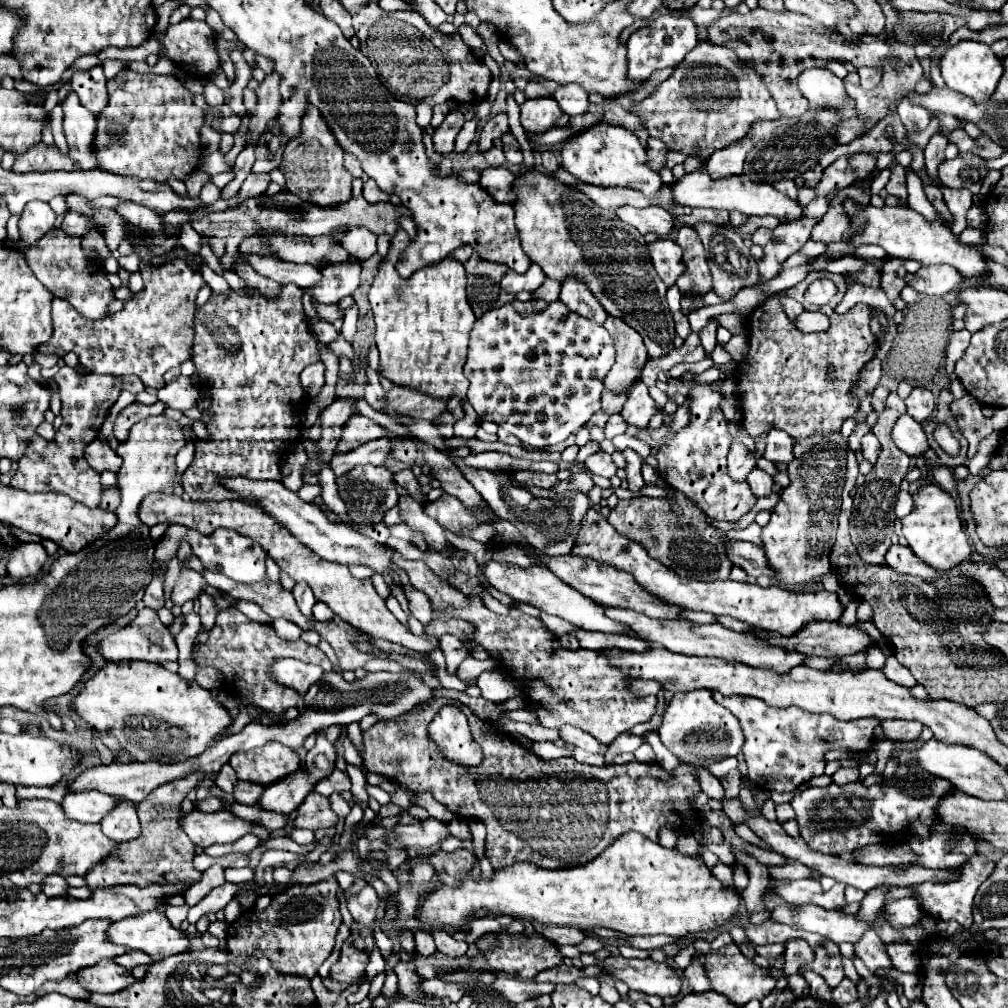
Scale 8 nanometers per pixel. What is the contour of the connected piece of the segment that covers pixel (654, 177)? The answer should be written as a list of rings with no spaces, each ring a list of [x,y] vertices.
[[[592,126],[580,134],[570,136],[562,142],[562,168],[576,176],[580,182],[596,184],[596,186],[622,186],[640,190],[646,196],[654,196],[664,184],[660,182],[658,172],[650,170],[646,164],[646,150],[640,146],[638,138],[624,130],[612,126]]]

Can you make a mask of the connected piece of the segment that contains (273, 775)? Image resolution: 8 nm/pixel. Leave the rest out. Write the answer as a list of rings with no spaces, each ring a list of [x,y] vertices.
[[[268,742],[262,748],[262,754],[236,754],[230,758],[230,766],[236,770],[238,780],[252,784],[274,784],[286,778],[292,772],[302,768],[302,760],[294,750]]]

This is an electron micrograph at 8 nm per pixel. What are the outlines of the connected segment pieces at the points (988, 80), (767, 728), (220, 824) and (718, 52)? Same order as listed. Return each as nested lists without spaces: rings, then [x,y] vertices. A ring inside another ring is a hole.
[[[974,40],[958,42],[952,48],[948,48],[948,52],[940,60],[940,70],[942,70],[942,78],[948,88],[970,96],[974,102],[990,100],[990,96],[996,90],[998,80],[1004,74],[1002,60],[990,50],[990,46],[982,44],[982,42],[974,42]]]
[[[714,692],[714,700],[728,708],[742,724],[744,730],[744,758],[748,764],[748,778],[760,788],[770,792],[796,792],[810,778],[824,774],[824,754],[838,748],[864,756],[874,748],[874,728],[878,718],[860,718],[842,722],[828,714],[808,714],[800,708],[776,710],[758,698],[750,696],[722,696]]]
[[[192,810],[186,816],[180,812],[180,822],[188,838],[200,848],[208,848],[212,844],[232,844],[246,834],[254,834],[262,842],[270,838],[270,832],[264,826],[246,822],[228,810],[214,814]]]
[[[706,40],[698,42],[676,72],[650,96],[632,106],[630,112],[636,114],[646,132],[662,140],[666,148],[702,160],[710,158],[716,150],[740,142],[756,122],[782,118],[762,78],[742,64],[732,50],[712,46]]]

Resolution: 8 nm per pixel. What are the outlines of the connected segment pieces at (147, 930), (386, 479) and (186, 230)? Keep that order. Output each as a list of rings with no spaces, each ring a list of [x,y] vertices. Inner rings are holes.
[[[158,910],[114,922],[108,928],[108,940],[124,944],[128,950],[142,950],[152,956],[154,962],[174,954],[190,952],[190,938],[186,932],[174,928]]]
[[[360,466],[350,470],[348,474],[340,476],[338,488],[340,488],[340,496],[346,502],[348,514],[352,516],[352,520],[356,524],[362,526],[374,526],[378,522],[382,522],[384,512],[388,512],[388,508],[394,508],[398,504],[398,492],[396,492],[396,482],[392,478],[392,472],[388,468],[378,468],[378,466]]]
[[[182,224],[180,236],[178,236],[178,244],[180,244],[182,248],[186,248],[188,252],[198,254],[198,250],[200,250],[200,246],[202,246],[202,236],[200,236],[190,224]]]

